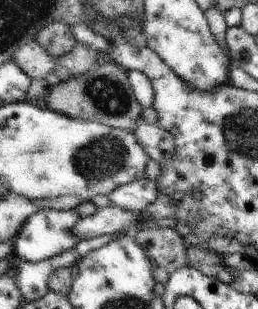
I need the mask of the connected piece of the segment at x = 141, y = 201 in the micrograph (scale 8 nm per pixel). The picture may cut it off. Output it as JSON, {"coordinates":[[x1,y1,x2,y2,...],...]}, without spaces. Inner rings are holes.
{"coordinates":[[142,178,132,183,124,184,109,193,110,205,129,212,140,213,145,207,157,200,159,189,154,180]]}

